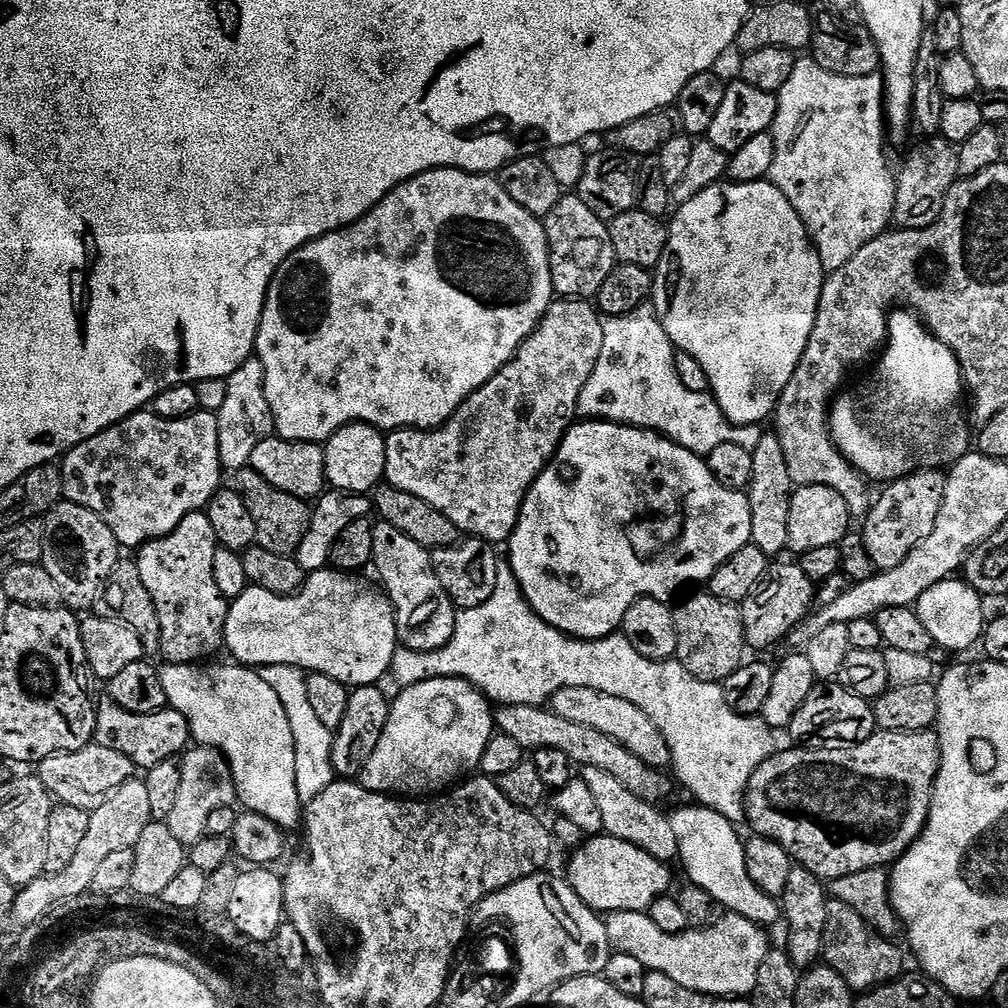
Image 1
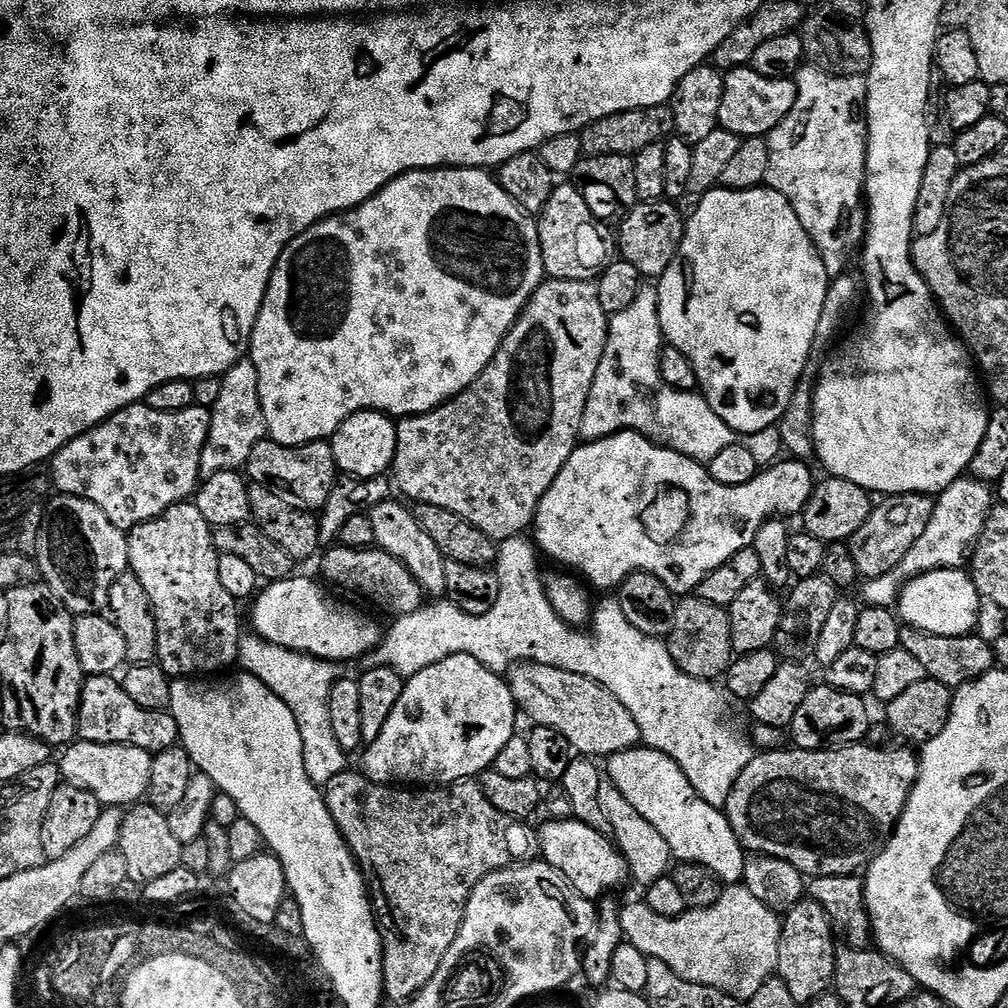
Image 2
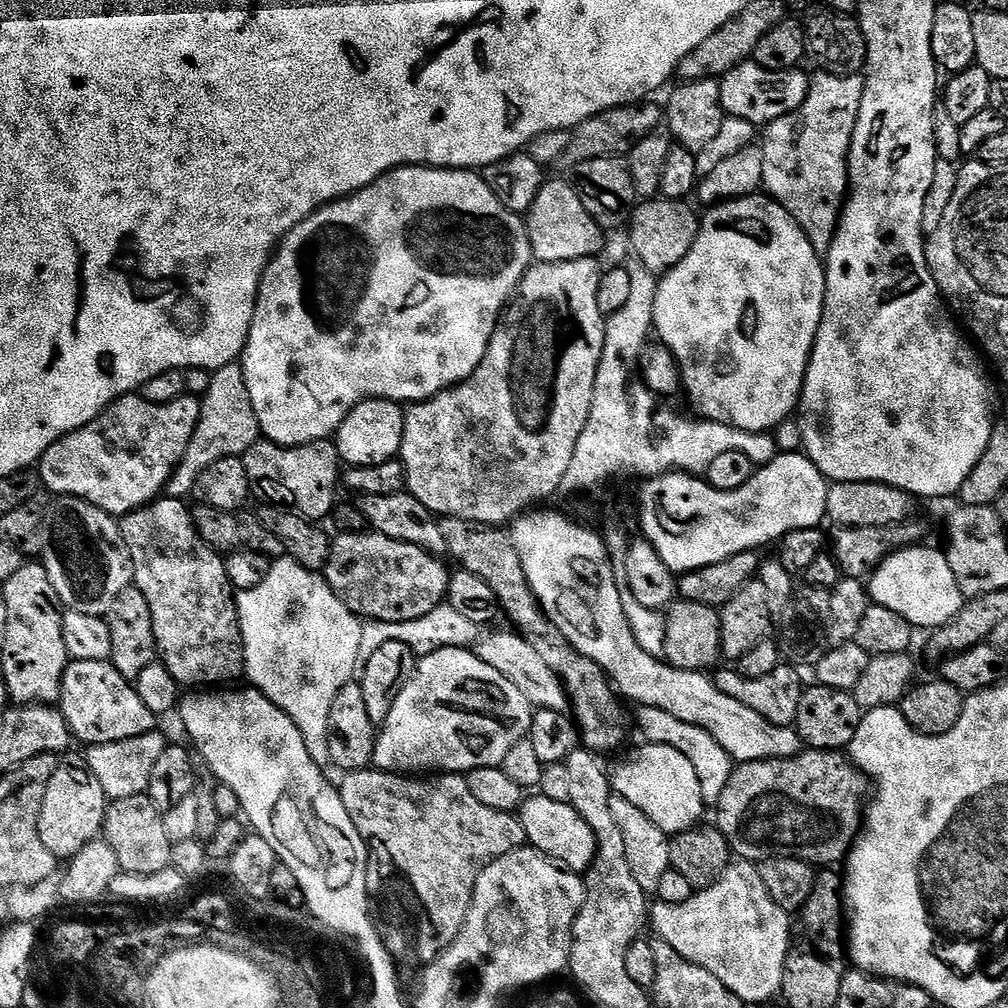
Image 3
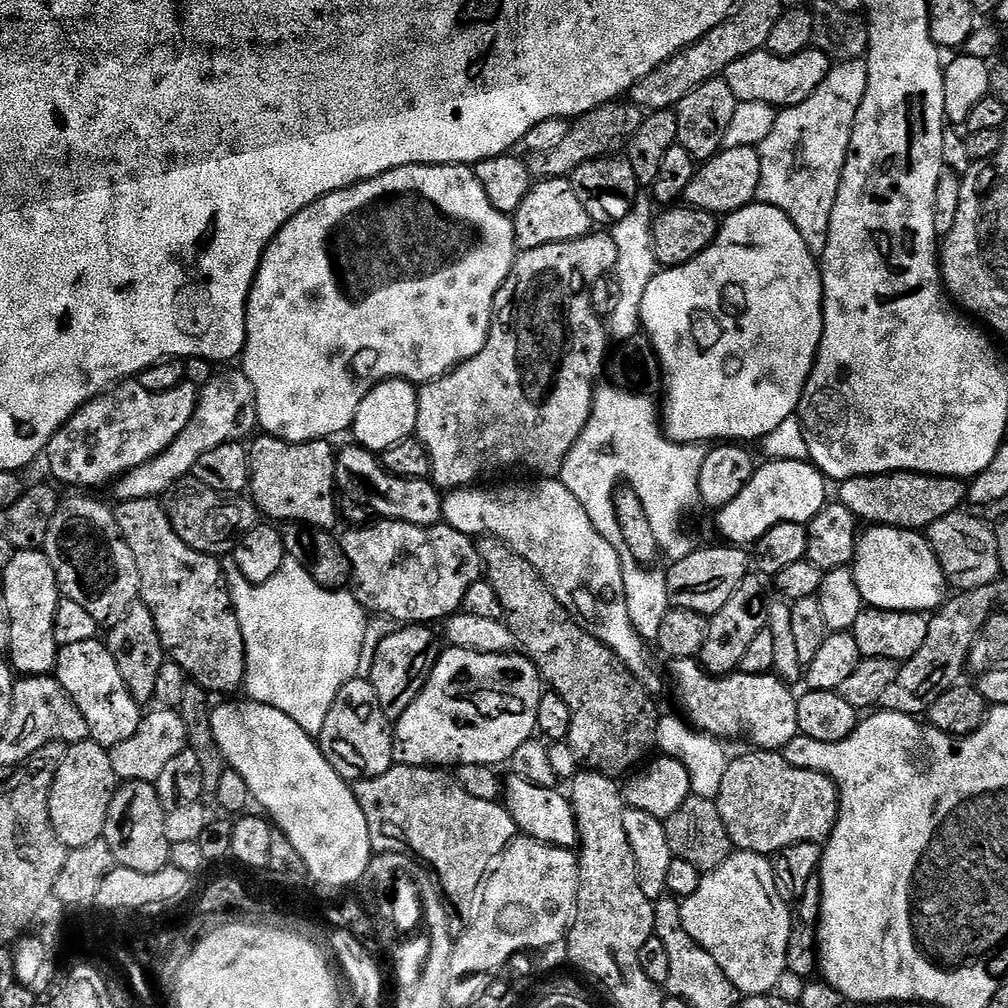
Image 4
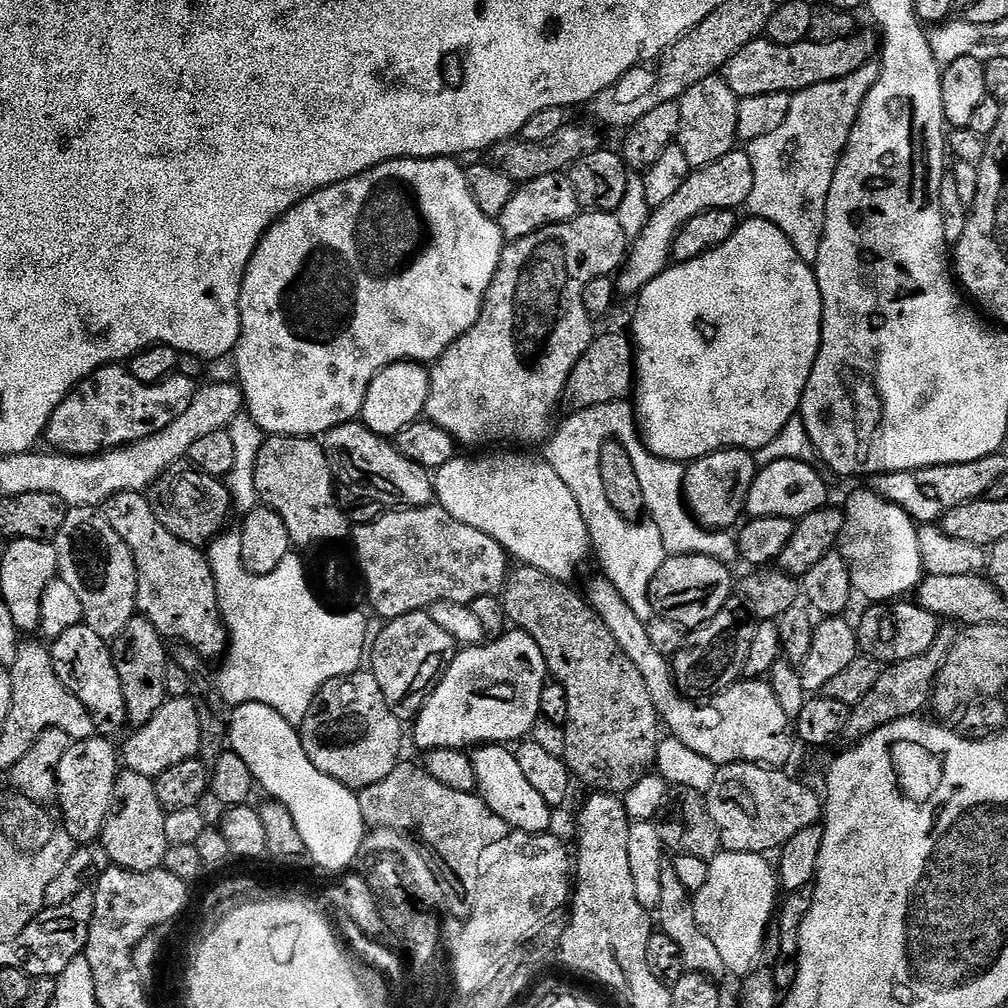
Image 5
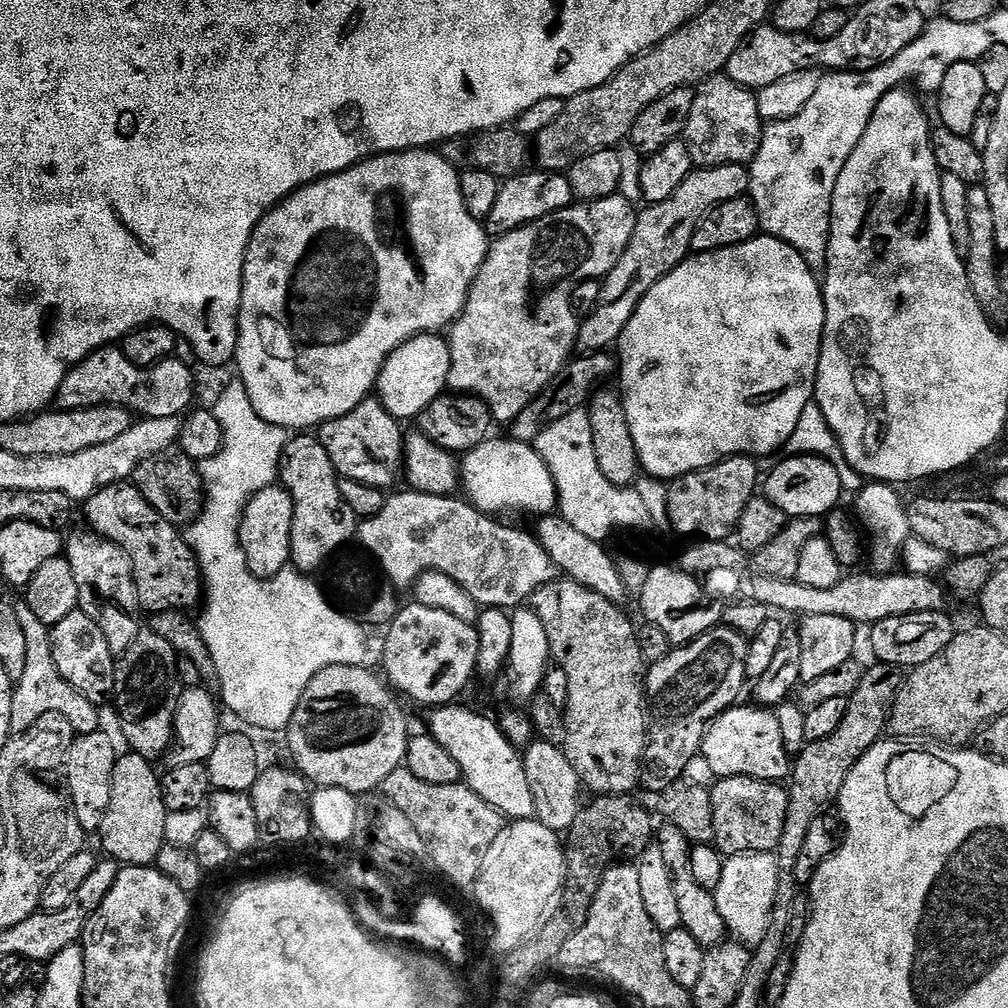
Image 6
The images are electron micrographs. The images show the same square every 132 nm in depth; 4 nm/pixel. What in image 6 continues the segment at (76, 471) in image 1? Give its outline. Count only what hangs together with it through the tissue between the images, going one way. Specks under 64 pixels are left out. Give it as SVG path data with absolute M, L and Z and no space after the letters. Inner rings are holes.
M119 347L99 348L69 370L62 386L58 386L54 404L57 409L66 412L113 404L128 409L140 418L183 417L193 407L192 395L196 392L196 380L192 375L193 369L175 358L163 360L153 368L139 368L130 362L130 358L126 358Z

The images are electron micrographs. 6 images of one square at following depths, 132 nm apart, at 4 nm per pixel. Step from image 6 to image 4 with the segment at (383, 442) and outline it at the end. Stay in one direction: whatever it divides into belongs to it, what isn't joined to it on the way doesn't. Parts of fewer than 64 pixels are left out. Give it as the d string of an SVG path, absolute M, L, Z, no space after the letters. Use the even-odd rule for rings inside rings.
M348 442L344 449L336 452L336 487L347 499L358 501L369 513L377 512L375 515L385 520L401 520L429 528L431 524L441 523L444 515L444 496L431 479L398 478L384 469L381 457L377 453L368 452L355 442Z

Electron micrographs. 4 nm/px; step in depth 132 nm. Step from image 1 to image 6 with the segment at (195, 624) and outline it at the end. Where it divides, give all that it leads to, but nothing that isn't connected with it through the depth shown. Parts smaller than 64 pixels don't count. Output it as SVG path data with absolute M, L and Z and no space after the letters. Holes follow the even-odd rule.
M121 482L112 484L109 488L99 488L92 497L83 505L84 512L88 515L86 520L87 527L91 528L93 532L97 532L99 536L105 536L110 542L114 542L118 546L122 546L122 550L126 550L126 554L132 563L132 573L134 574L134 582L136 583L136 593L140 599L141 609L145 613L155 614L157 612L183 612L185 610L199 609L202 604L202 597L204 596L204 575L200 573L200 563L194 554L194 550L188 544L187 539L182 535L181 529L175 524L166 522L166 518L162 518L162 514L158 514L154 510L154 506L150 506L150 502L146 502L146 498L142 498L142 494L136 489L136 485L131 482Z

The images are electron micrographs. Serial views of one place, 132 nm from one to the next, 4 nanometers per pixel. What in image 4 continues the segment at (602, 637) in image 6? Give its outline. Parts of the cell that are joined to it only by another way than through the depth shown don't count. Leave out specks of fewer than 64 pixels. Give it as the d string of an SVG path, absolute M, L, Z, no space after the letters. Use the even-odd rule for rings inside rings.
M495 538L481 539L478 547L482 557L483 575L490 586L494 586L498 602L502 602L504 623L514 634L523 655L540 672L543 683L551 691L557 692L566 706L570 706L570 734L566 741L570 750L574 750L587 771L600 772L603 776L613 778L631 773L649 755L647 752L656 748L658 711L656 712L656 704L652 701L655 700L653 693L636 679L636 675L605 644L591 636L584 625L560 605L550 586L538 574L538 570L534 570L534 566L530 566L530 562L522 558L522 554Z

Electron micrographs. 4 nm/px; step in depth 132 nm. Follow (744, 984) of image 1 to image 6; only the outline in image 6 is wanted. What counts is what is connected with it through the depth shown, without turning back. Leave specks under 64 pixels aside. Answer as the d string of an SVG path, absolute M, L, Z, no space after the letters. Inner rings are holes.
M743 852L741 856L730 856L725 859L722 882L718 882L714 895L718 914L722 914L728 932L736 935L733 937L739 943L755 946L762 942L772 921L779 878L780 862L773 853Z

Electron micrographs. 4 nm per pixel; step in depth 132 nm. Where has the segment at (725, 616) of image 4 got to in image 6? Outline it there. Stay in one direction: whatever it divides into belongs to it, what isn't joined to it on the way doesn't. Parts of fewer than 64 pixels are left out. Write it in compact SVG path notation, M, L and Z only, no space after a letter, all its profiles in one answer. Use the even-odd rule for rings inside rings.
M727 626L711 628L689 644L673 647L672 653L646 672L646 696L650 701L648 745L644 751L642 784L663 793L683 777L686 766L701 755L708 727L728 708L737 707L740 691L748 680L748 640Z

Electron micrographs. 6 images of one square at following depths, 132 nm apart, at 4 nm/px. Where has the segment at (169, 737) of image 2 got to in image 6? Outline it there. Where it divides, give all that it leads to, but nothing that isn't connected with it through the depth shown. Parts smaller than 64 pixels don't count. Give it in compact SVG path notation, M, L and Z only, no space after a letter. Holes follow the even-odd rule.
M77 610L66 614L66 618L62 618L62 622L51 625L52 633L52 653L54 654L54 666L58 666L58 674L62 674L62 678L66 678L66 682L70 682L70 686L74 686L74 690L82 693L92 704L97 706L103 705L103 700L113 695L116 690L116 670L118 660L112 654L110 646L107 645L106 638L103 636L102 630L90 619L82 610Z

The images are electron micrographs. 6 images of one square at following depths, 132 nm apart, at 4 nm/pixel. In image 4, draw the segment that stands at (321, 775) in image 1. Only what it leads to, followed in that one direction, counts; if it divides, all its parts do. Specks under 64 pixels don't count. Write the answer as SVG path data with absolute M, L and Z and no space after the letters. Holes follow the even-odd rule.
M225 559L222 567L228 585L228 595L232 598L232 608L236 611L236 617L242 626L242 638L246 646L246 674L244 675L243 691L246 693L247 699L254 700L258 704L274 706L274 710L282 710L282 714L294 718L294 722L298 722L298 726L302 726L306 735L313 738L319 737L322 726L326 722L326 714L330 714L330 706L334 706L334 698L338 694L338 690L342 690L342 686L346 686L346 682L357 679L358 673L361 671L358 666L358 658L362 654L362 642L366 642L366 630L370 623L369 613L359 604L351 591L318 586L318 582L314 582L314 578L310 578L310 574L306 574L306 570L296 560L285 559L278 574L274 574L274 578L270 578L270 582L261 584L246 582L246 578L242 578L242 574L238 570L235 559Z

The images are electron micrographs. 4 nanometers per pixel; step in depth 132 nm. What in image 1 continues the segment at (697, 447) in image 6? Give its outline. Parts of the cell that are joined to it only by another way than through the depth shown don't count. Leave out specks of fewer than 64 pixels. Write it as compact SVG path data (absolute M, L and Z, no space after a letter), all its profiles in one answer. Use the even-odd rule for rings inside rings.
M767 179L745 184L721 182L710 186L702 190L702 194L690 198L690 202L679 205L671 213L667 225L668 245L654 269L650 302L656 308L656 317L660 319L666 330L668 343L681 352L694 354L694 359L702 365L702 370L706 370L706 378L710 378L710 395L718 402L722 414L731 424L737 426L741 424L763 425L764 419L767 416L769 419L775 413L782 390L790 382L806 350L806 342L810 342L818 314L818 302L824 289L826 273L815 248L812 247L812 239L808 236L806 226L802 218L798 218L794 206L790 206L786 194L782 194L782 190L775 188Z

